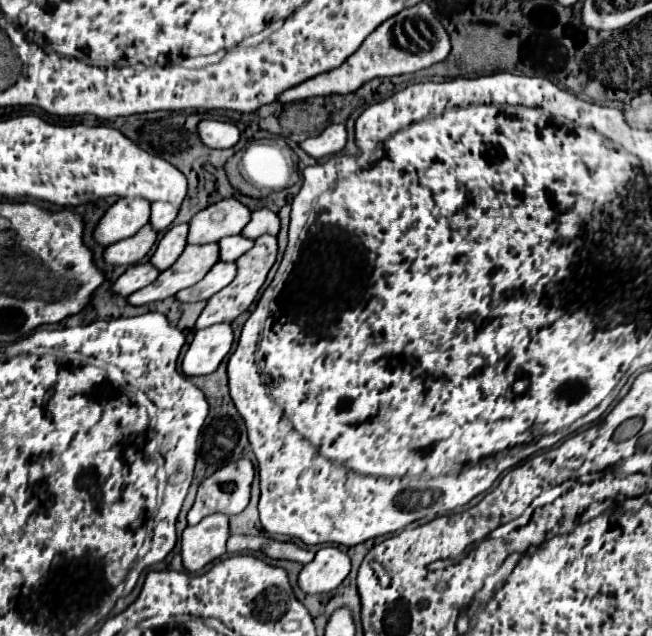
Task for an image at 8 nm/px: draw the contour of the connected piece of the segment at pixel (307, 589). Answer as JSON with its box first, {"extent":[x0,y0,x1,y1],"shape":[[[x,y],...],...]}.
{"extent":[298,546,350,594],"shape":[[[336,546],[320,548],[310,564],[298,576],[298,586],[304,594],[324,594],[336,590],[350,574],[350,558]]]}

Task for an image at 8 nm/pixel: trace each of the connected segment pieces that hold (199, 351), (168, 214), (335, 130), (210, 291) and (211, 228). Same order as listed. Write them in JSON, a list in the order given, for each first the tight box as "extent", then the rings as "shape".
[{"extent":[182,324,232,376],"shape":[[[216,324],[212,328],[198,330],[184,356],[182,370],[186,376],[212,374],[224,356],[232,348],[232,328],[230,324]]]},{"extent":[150,202,178,232],"shape":[[[152,202],[152,214],[150,214],[150,226],[154,232],[166,230],[178,214],[178,208],[168,202]]]},{"extent":[300,124,346,158],"shape":[[[330,124],[320,136],[300,142],[300,148],[312,158],[326,158],[326,156],[338,154],[344,146],[346,146],[346,126],[344,124]]]},{"extent":[176,262,236,302],"shape":[[[216,262],[212,270],[192,288],[186,288],[176,294],[180,302],[198,302],[198,300],[208,300],[216,292],[220,292],[224,286],[228,286],[236,276],[236,264],[232,262]]]},{"extent":[188,198,250,244],"shape":[[[234,198],[220,200],[204,210],[200,210],[190,220],[188,244],[210,244],[218,242],[224,236],[240,234],[240,230],[248,224],[250,210]]]}]

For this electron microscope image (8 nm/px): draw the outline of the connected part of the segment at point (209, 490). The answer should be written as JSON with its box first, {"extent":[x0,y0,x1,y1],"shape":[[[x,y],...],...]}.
{"extent":[188,458,254,524],"shape":[[[248,458],[236,460],[226,464],[224,468],[216,470],[212,476],[208,476],[208,480],[204,480],[198,488],[198,496],[196,502],[192,506],[192,510],[188,512],[188,524],[198,524],[202,518],[210,516],[210,514],[224,514],[224,516],[236,516],[240,512],[246,510],[248,502],[250,502],[250,488],[252,488],[252,480],[254,480],[254,466]]]}

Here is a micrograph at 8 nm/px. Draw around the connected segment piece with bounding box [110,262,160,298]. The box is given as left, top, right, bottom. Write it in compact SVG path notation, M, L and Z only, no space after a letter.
M142 262L136 266L130 266L110 288L110 294L128 298L132 292L152 284L158 278L160 272L156 272L156 268L150 262Z

